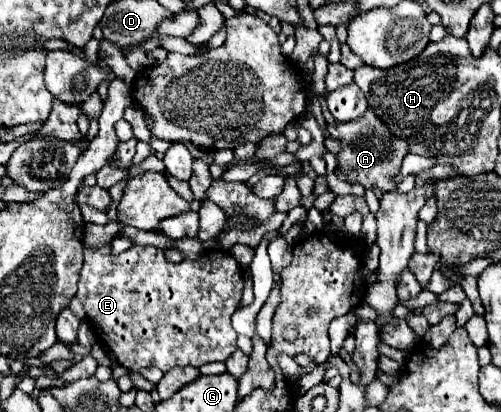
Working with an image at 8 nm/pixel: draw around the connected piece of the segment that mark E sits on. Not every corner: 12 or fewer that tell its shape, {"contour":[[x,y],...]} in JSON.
{"contour":[[87,246],[77,298],[129,372],[225,362],[229,252]]}

